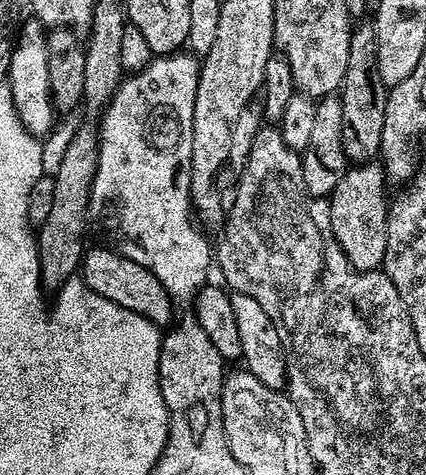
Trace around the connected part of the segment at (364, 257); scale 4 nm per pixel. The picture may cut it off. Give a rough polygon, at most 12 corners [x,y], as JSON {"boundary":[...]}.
{"boundary":[[376,161],[349,166],[328,199],[359,271],[384,266],[390,195]]}

